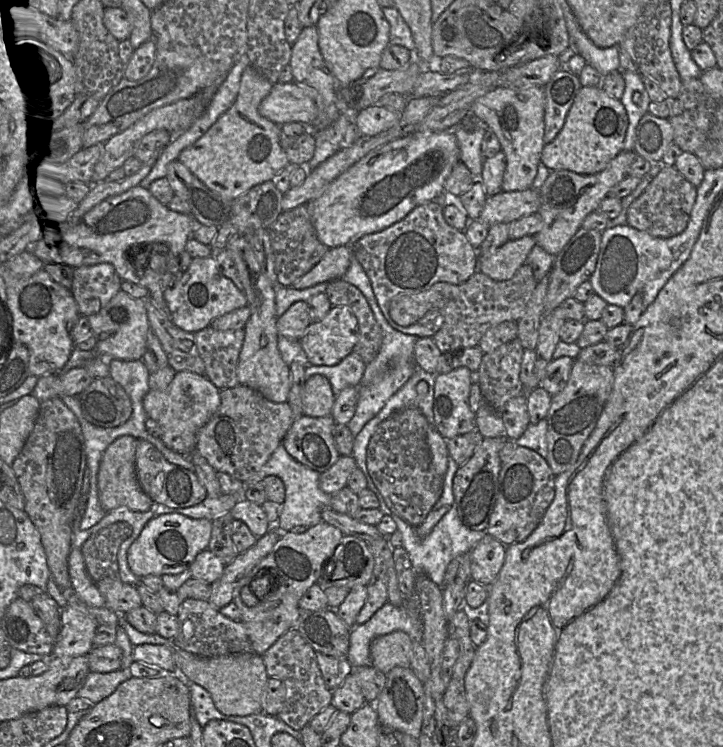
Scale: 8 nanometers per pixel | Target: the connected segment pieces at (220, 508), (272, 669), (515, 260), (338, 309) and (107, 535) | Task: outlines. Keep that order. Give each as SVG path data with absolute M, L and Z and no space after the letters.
M222 494L217 498L207 496L198 505L187 508L170 508L163 504L153 503L151 510L155 514L153 517L162 514L179 513L192 519L205 518L213 521L229 512L240 499L244 499L242 494Z
M291 629L280 636L261 658L268 677L280 680L285 686L285 701L277 717L292 729L301 731L316 715L331 705L333 691L327 688L323 680L317 663L316 652L297 629Z
M534 236L509 239L490 255L478 256L478 271L495 281L511 279L536 244Z
M332 306L319 322L312 322L300 339L309 364L334 366L349 355L359 339L358 321L343 306Z
M125 521L115 522L91 535L81 546L87 573L105 600L105 607L124 615L126 612L142 606L135 585L124 583L120 578L117 554L120 545L132 534L132 527Z

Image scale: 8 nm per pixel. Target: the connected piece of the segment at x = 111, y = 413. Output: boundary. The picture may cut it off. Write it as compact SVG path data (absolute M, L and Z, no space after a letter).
M110 376L93 379L77 397L84 418L95 426L118 427L132 416L130 397Z

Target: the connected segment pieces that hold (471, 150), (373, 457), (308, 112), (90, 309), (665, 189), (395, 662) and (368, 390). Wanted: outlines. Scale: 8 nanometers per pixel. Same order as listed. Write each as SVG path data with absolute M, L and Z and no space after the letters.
M458 124L451 130L457 140L460 161L463 162L475 179L480 180L484 157L481 152L481 143L487 127L478 125L474 129L466 129Z
M417 408L394 411L371 436L366 453L368 473L387 507L413 528L419 527L439 500L444 476L434 473L427 443L429 423Z
M294 82L273 84L258 110L279 126L299 122L311 128L318 114L314 100Z
M109 262L74 268L71 293L80 315L97 314L121 289L122 279Z
M660 165L656 176L628 207L626 224L653 237L678 235L687 227L696 194L697 187L686 180L674 165Z
M403 631L375 638L370 644L372 666L387 674L395 667L410 668L412 639Z
M354 253L351 256L350 266L341 279L354 285L362 292L383 333L381 348L377 356L372 362L366 364L359 384L359 395L355 413L347 424L347 427L355 437L364 425L379 413L387 400L401 389L413 375L416 369L414 346L419 337L399 332L388 324L377 303L371 281Z

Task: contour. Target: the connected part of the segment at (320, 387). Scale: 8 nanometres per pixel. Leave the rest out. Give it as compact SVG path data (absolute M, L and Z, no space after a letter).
M315 374L306 379L302 390L303 415L324 417L331 415L335 396L329 380Z

